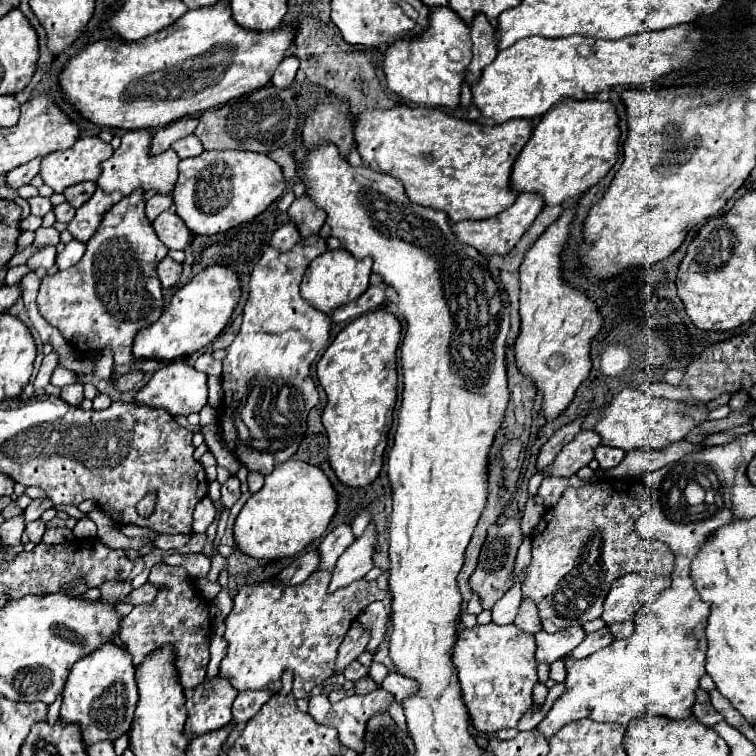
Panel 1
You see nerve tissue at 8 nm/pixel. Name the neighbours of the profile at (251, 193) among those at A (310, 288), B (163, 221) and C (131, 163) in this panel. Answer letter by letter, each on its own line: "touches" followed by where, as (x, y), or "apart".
A: apart
B: touches (181, 219)
C: touches (177, 177)

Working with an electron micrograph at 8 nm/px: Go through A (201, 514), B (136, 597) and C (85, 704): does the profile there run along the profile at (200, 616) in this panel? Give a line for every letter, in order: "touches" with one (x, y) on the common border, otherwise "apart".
A: apart
B: touches (154, 597)
C: touches (131, 656)

